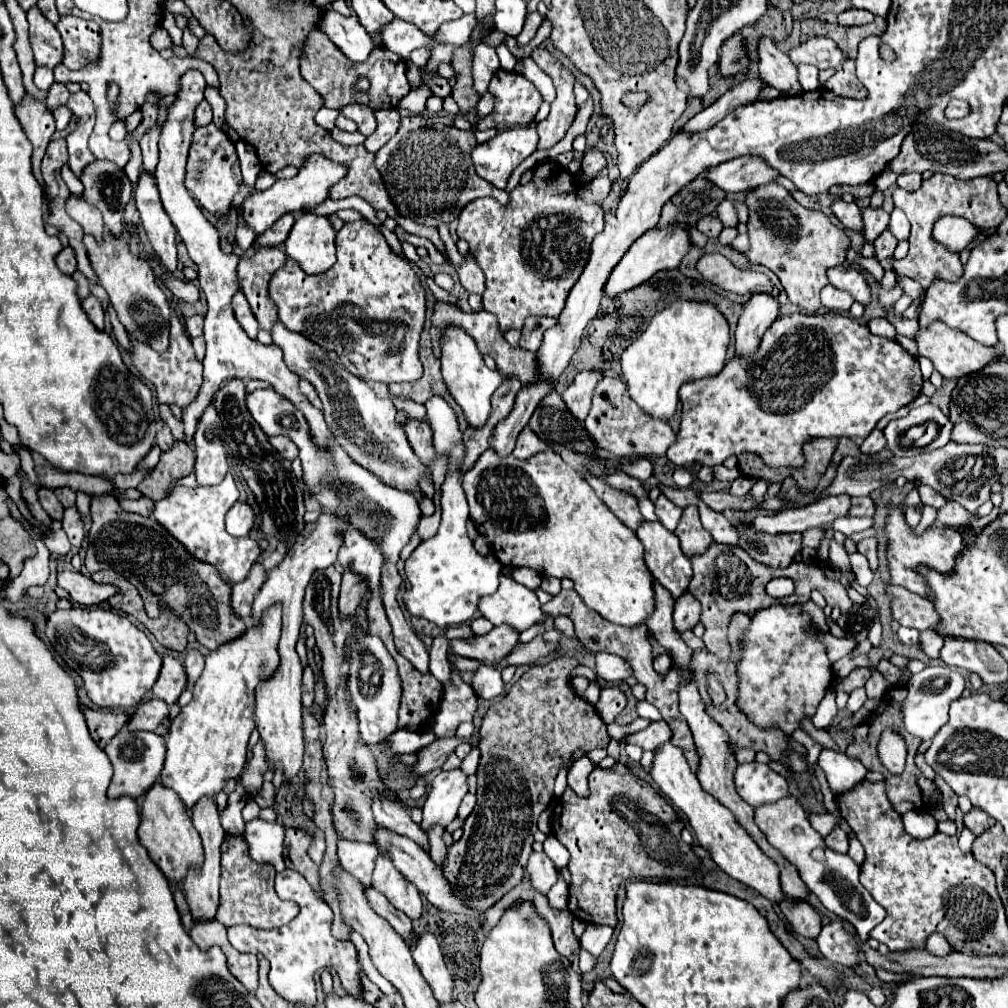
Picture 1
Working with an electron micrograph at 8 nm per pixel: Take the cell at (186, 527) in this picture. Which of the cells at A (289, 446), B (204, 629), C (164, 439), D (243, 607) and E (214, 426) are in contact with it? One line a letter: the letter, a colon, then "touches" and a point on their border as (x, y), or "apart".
A: apart
B: touches (188, 551)
C: apart
D: touches (248, 575)
E: touches (216, 484)

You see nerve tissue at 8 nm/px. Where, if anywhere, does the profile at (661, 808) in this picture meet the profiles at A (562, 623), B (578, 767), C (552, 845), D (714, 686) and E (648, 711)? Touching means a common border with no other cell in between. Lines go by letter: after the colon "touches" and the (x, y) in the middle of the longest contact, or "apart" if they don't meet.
A: apart
B: touches (587, 784)
C: touches (564, 847)
D: apart
E: apart

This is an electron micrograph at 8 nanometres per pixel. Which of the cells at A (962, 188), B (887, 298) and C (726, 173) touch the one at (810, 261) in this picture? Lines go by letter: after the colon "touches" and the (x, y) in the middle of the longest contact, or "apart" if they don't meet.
A: apart
B: apart
C: touches (761, 185)

